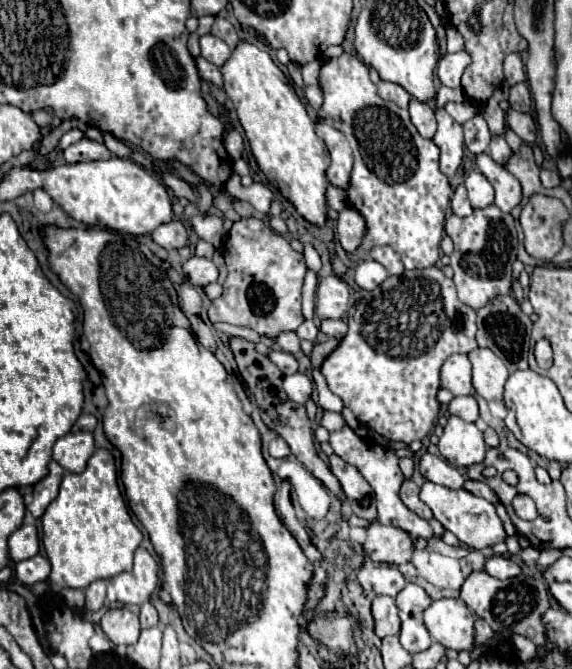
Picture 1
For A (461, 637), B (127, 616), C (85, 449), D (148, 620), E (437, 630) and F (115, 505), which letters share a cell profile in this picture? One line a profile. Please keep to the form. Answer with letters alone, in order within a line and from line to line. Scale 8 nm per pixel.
A E
B
C
D
F

